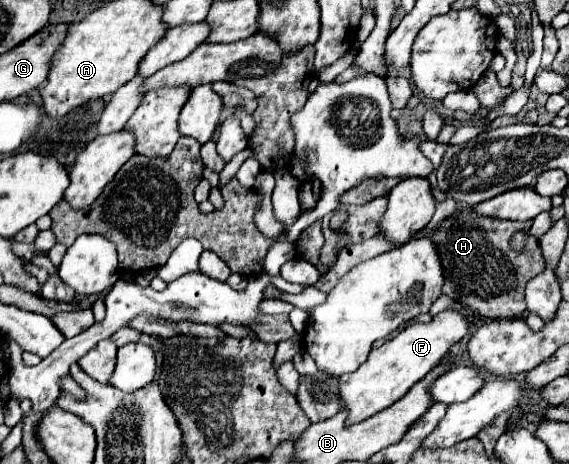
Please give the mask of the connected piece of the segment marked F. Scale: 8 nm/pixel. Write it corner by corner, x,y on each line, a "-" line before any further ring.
454,310
440,312
428,324
412,324
404,328
398,336
386,340
380,348
374,348
368,360
352,374
338,378
340,402
348,410
346,426
362,422
380,410
392,406
400,400
418,380
422,380
432,368
438,366
442,356
468,332
470,320

